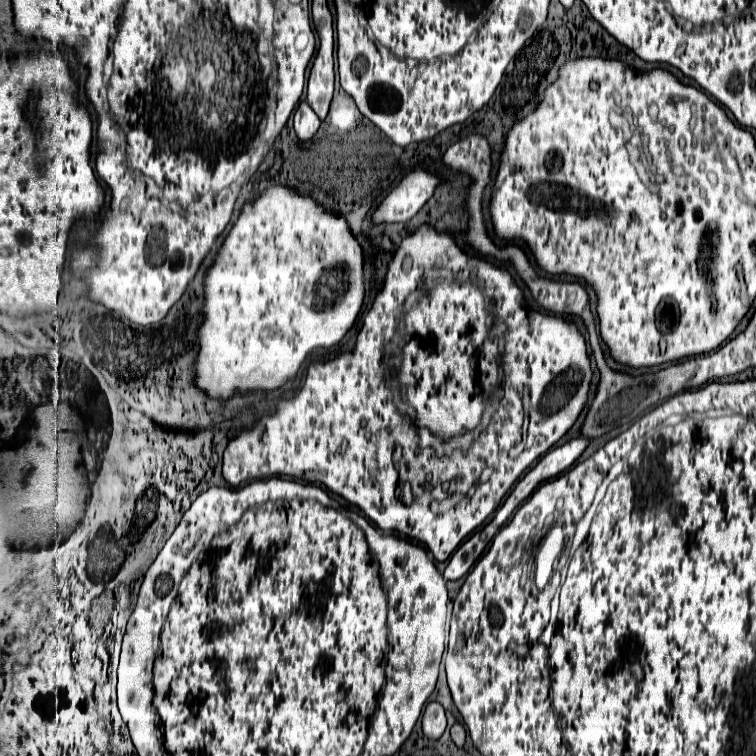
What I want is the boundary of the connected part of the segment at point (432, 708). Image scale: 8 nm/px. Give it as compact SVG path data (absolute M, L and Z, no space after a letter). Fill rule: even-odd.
M430 702L422 714L422 730L424 736L438 740L446 730L446 714L440 702Z

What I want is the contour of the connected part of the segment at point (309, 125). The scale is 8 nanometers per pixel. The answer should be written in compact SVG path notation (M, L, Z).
M300 102L298 110L294 114L294 130L296 130L298 140L302 140L302 142L312 140L312 136L318 132L318 128L320 128L318 116L310 110L310 106L306 102Z

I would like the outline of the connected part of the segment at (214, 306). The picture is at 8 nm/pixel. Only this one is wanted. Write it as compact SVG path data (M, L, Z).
M270 186L254 204L246 204L214 266L208 270L204 282L206 320L198 336L196 386L222 400L236 390L280 388L296 378L312 350L334 346L344 338L360 314L362 300L362 248L350 236L346 220L294 188Z

